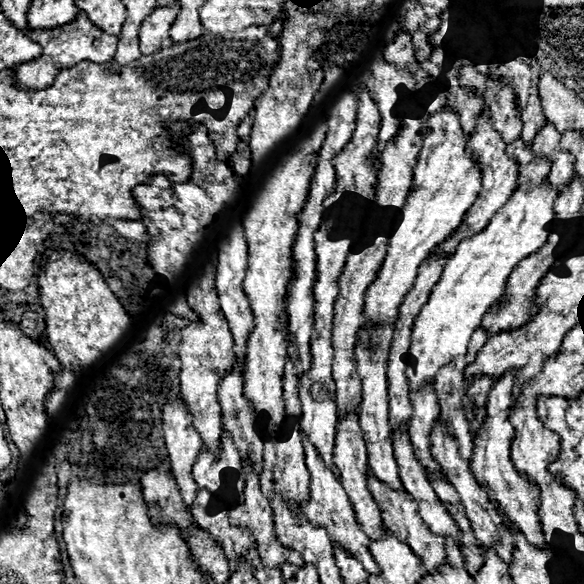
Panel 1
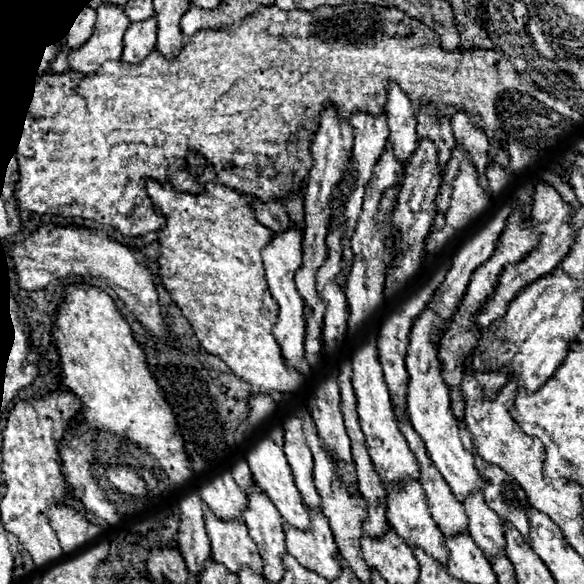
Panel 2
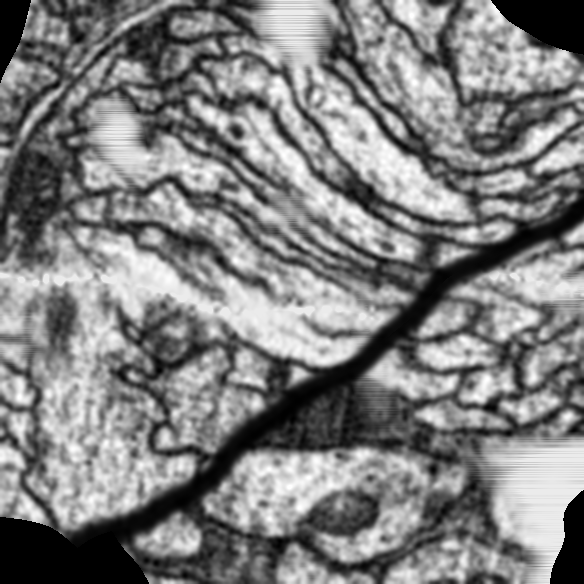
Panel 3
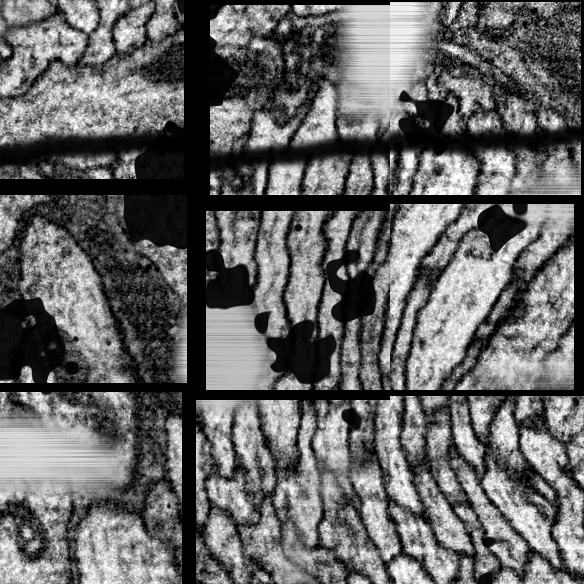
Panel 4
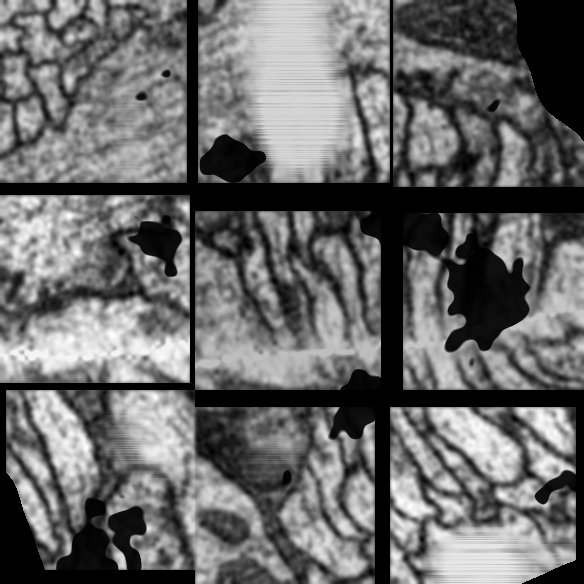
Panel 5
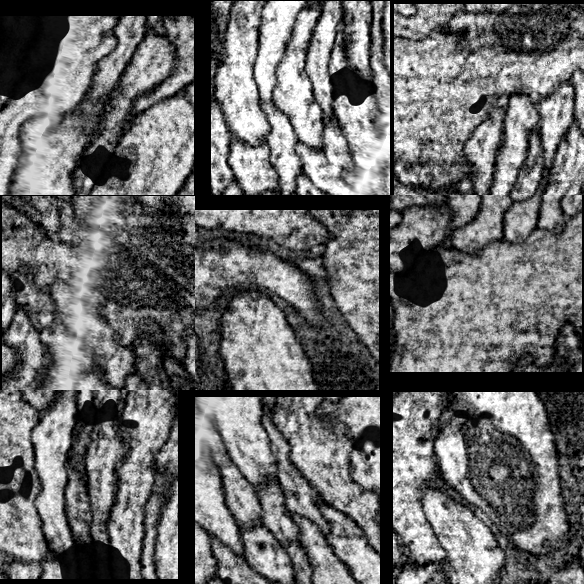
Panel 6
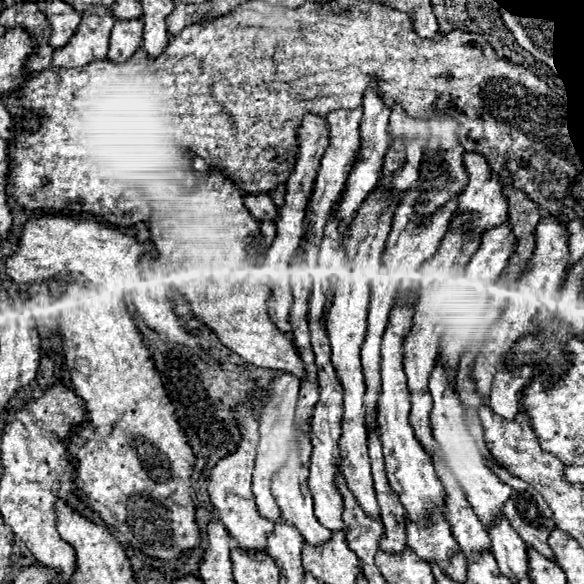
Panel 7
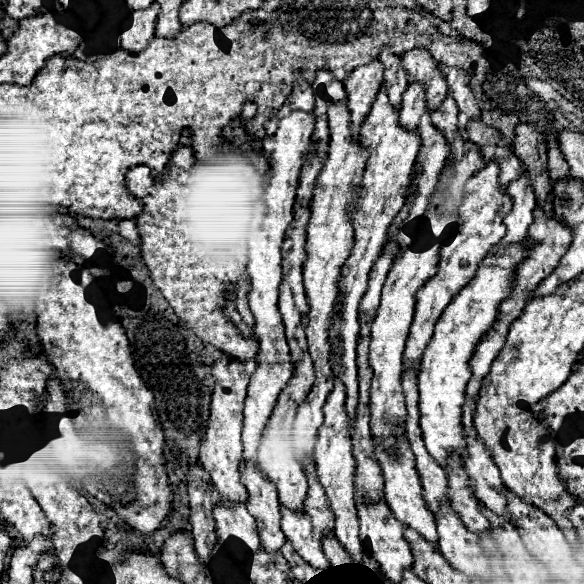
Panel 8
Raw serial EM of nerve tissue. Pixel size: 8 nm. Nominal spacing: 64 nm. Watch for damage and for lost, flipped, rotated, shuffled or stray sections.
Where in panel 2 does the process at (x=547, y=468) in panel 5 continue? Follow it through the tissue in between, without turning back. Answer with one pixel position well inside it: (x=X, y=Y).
(x=448, y=514)

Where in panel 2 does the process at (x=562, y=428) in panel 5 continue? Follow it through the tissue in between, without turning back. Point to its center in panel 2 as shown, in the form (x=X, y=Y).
(x=429, y=403)

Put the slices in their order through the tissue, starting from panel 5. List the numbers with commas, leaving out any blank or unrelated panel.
5, 7, 2, 6, 8, 3, 4, 1

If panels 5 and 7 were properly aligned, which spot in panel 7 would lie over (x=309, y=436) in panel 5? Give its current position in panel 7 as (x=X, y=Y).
(x=272, y=419)

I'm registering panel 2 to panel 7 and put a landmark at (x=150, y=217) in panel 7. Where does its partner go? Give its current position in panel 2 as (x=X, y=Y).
(x=167, y=228)

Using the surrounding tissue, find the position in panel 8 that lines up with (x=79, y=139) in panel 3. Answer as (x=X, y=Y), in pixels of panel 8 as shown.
(x=392, y=50)

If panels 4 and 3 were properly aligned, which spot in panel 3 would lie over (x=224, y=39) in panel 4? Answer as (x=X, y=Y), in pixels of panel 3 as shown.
(x=22, y=314)

